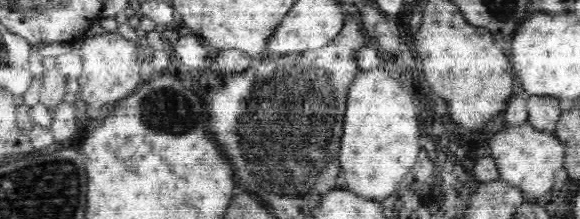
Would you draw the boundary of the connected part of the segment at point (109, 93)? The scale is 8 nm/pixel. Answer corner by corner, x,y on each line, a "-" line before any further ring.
105,33
86,36
82,41
79,53
82,59
82,71
73,84
73,89
80,93
80,99
87,103
87,115
99,117
108,115
113,109
113,103
132,94
142,85
137,61
137,46
119,33

